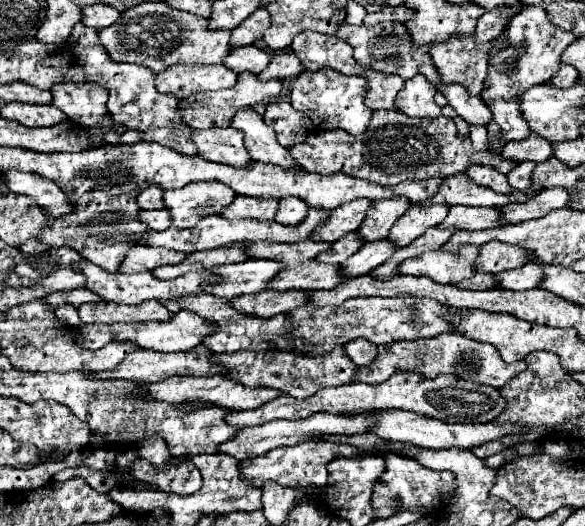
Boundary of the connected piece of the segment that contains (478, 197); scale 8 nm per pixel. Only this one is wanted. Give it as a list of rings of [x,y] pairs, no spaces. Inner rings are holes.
[[[455,174],[455,176],[443,178],[441,190],[437,190],[437,194],[429,202],[423,202],[423,204],[447,204],[447,206],[463,204],[463,206],[499,208],[511,202],[525,202],[529,198],[531,198],[529,194],[523,194],[519,190],[513,190],[513,194],[497,194],[489,188],[469,182],[465,174]]]

